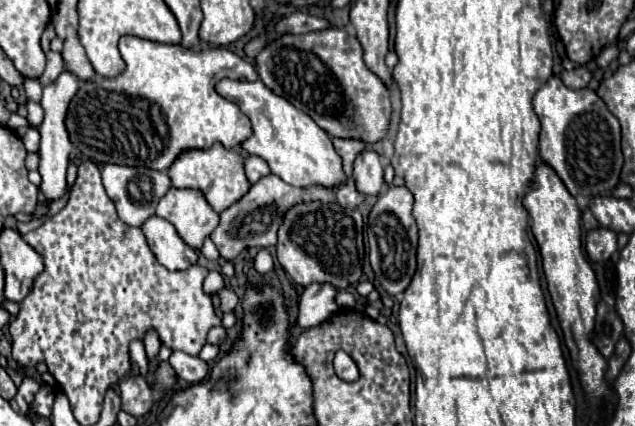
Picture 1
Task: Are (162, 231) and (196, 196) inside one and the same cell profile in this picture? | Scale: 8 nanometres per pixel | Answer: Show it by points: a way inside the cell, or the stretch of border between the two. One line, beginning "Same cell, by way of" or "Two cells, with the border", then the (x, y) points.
Two cells, with the border (155, 214), (172, 223), (180, 239), (188, 247), (199, 251)

